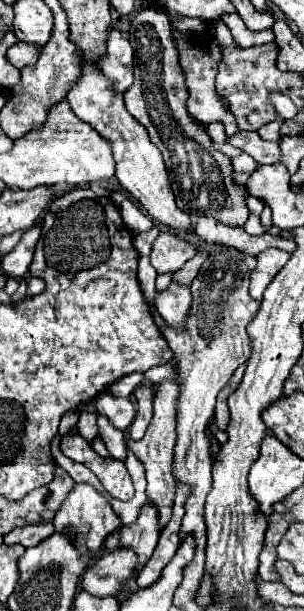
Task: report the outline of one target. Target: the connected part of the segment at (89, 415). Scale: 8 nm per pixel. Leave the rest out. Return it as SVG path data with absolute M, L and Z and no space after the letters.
M82 411L80 415L85 415L85 420L83 420L79 434L85 438L85 440L93 440L98 434L97 426L97 414L89 411Z

